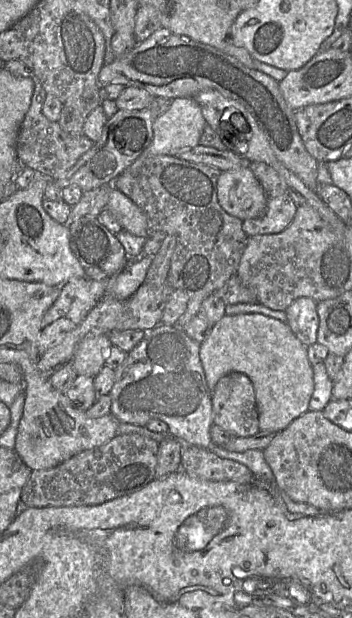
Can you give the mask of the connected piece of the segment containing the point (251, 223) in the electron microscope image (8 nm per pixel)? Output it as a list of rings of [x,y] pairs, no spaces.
[[[288,194],[269,197],[264,214],[243,220],[243,230],[248,236],[280,233],[292,223],[297,207]]]

